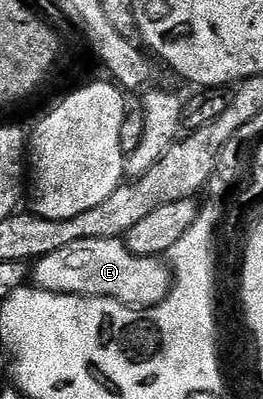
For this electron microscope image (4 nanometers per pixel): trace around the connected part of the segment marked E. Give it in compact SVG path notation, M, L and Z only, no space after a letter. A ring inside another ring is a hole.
M117 237L110 239L80 239L80 243L71 243L52 255L44 255L32 265L32 281L37 288L53 293L67 293L73 297L110 297L124 305L149 307L158 305L170 293L172 269L164 260L155 257L141 257L133 254L126 246L125 240Z

